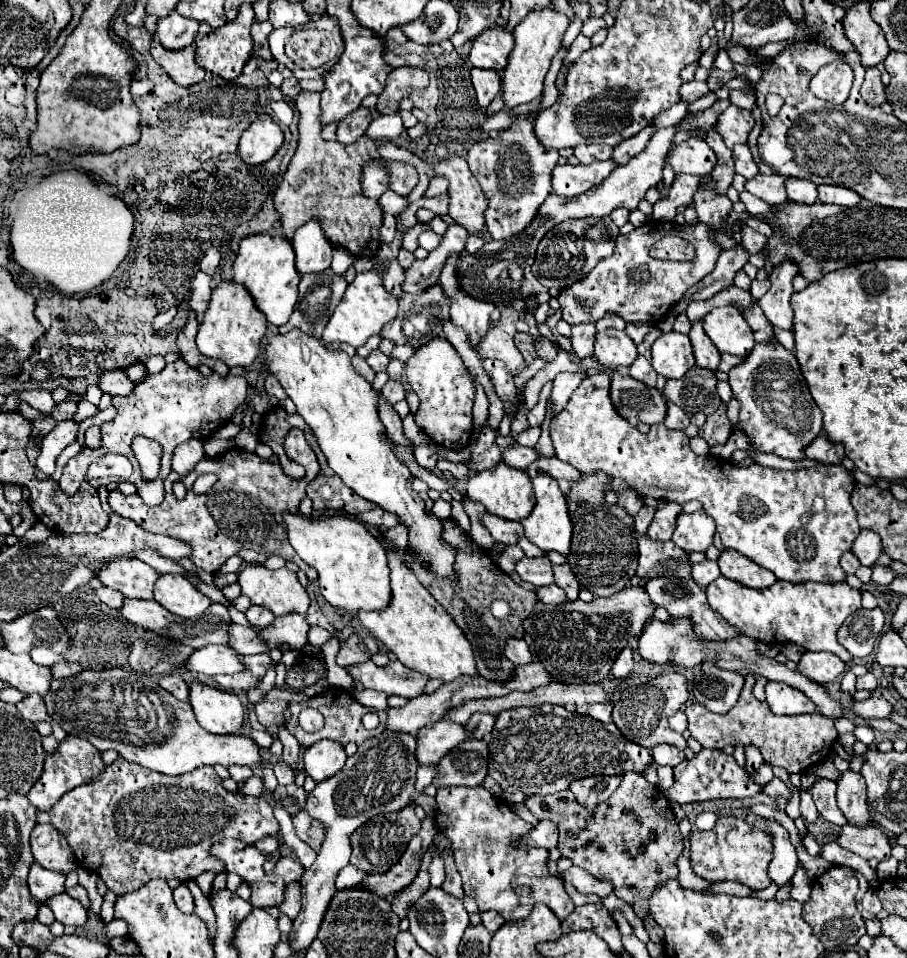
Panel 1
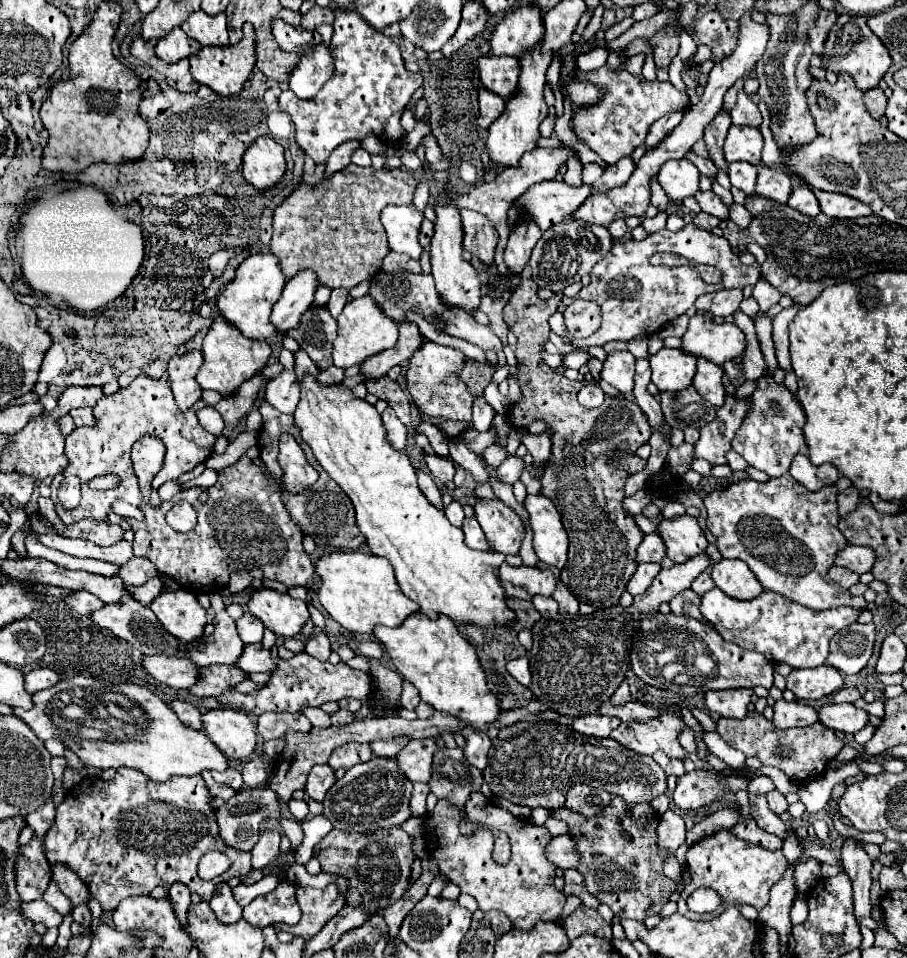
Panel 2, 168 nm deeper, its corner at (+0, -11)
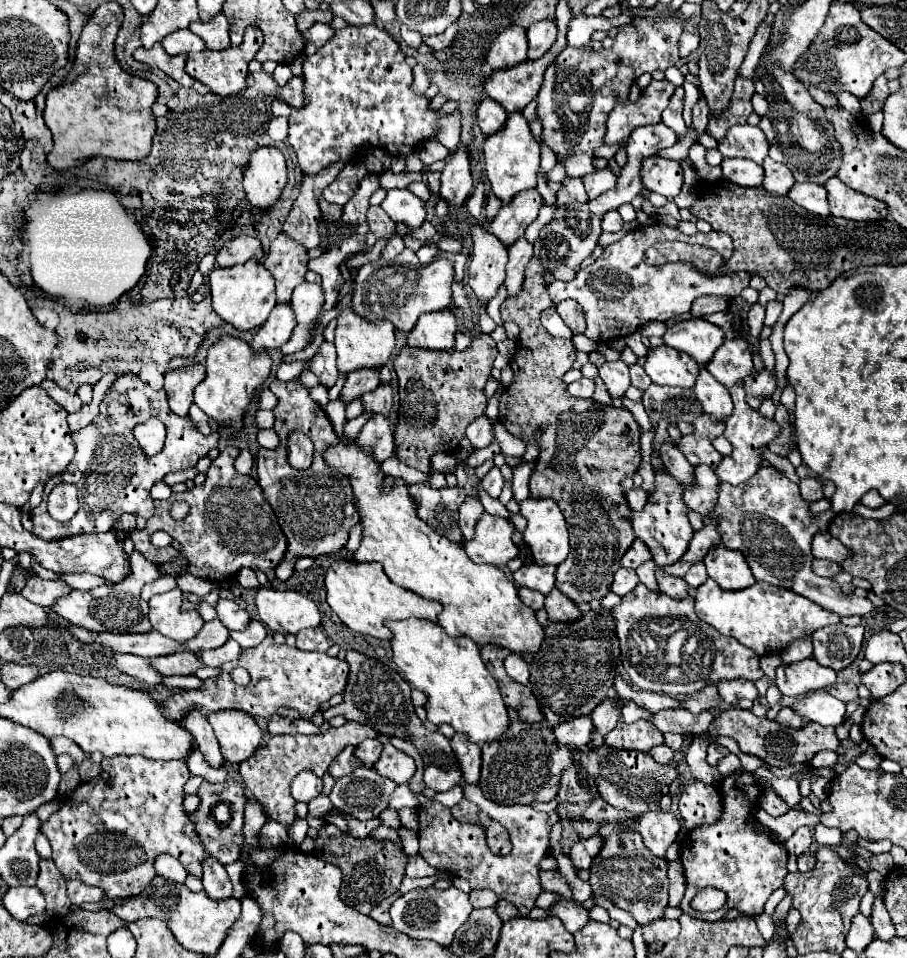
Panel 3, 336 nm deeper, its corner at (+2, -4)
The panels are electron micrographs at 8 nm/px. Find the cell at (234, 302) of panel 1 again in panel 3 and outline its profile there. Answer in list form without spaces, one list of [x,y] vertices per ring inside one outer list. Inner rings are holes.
[[[225,335],[219,343],[215,343],[209,349],[205,369],[207,377],[201,385],[197,385],[193,403],[217,425],[231,429],[231,435],[235,435],[243,429],[243,419],[251,399],[255,397],[257,389],[265,383],[265,379],[271,375],[271,357],[269,353],[253,353],[251,345],[247,345],[245,341]]]

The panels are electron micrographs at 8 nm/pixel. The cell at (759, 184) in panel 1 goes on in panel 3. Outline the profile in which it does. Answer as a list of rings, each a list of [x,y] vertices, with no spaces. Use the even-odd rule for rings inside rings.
[[[767,157],[767,159],[763,161],[763,169],[765,169],[763,187],[765,187],[769,193],[787,195],[789,189],[793,187],[793,183],[795,183],[791,171],[789,171],[785,165],[773,161],[771,157]]]

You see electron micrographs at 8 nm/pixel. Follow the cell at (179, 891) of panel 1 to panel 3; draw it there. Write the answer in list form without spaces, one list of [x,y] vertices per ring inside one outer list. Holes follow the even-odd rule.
[[[157,855],[153,867],[155,867],[157,875],[161,875],[165,879],[171,879],[171,881],[177,881],[177,883],[185,883],[187,871],[175,857],[171,857],[171,855]]]

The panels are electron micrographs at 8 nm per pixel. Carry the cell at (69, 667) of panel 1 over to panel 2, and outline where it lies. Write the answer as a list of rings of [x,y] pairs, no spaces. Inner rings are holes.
[[[35,668],[35,670],[27,672],[25,688],[27,688],[27,692],[35,694],[35,692],[39,692],[39,690],[45,690],[45,688],[55,686],[59,680],[61,680],[59,672],[53,672],[53,670],[49,670],[49,668]]]

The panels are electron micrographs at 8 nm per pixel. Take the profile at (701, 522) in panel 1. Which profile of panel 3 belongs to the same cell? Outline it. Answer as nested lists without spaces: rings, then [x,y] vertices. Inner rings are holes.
[[[665,469],[655,471],[655,487],[649,493],[647,505],[641,511],[633,511],[631,527],[635,531],[635,537],[649,547],[653,561],[659,567],[679,561],[683,557],[685,549],[689,547],[689,541],[693,537],[693,529],[689,525],[687,513],[689,513],[689,509],[683,503],[683,487],[677,485],[677,481]]]

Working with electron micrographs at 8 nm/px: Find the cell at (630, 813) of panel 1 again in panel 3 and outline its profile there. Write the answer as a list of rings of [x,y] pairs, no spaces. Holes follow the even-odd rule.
[[[595,799],[587,807],[585,819],[601,823],[603,827],[601,827],[599,835],[605,837],[605,845],[591,867],[589,883],[593,887],[593,893],[609,897],[617,907],[633,913],[633,917],[641,925],[661,919],[667,909],[667,895],[669,895],[667,861],[661,857],[655,857],[643,845],[639,833],[625,833],[625,831],[617,829],[617,821],[635,821],[633,817],[629,817],[629,813],[621,813],[619,809],[605,805],[605,801]]]

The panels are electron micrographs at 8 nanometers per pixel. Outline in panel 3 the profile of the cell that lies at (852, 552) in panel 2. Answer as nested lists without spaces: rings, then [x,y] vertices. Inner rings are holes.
[[[827,531],[815,533],[813,543],[811,543],[811,551],[813,551],[815,559],[827,557],[829,561],[835,561],[835,563],[841,563],[849,555],[849,549],[845,549],[835,537],[829,537]]]

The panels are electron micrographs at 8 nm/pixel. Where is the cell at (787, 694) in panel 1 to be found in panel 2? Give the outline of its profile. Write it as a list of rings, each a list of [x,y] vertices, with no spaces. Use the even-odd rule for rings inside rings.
[[[777,700],[775,702],[775,716],[773,716],[773,724],[781,730],[785,728],[793,728],[793,726],[811,726],[819,720],[819,712],[817,708],[805,704],[805,702],[799,702],[799,700],[793,700],[793,702],[787,702],[787,700]]]

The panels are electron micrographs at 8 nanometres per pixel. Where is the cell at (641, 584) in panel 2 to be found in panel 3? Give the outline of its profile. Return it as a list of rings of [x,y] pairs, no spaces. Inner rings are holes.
[[[617,569],[617,573],[613,575],[613,583],[611,583],[611,591],[619,597],[623,597],[625,593],[633,591],[633,587],[639,583],[635,571],[631,569]]]

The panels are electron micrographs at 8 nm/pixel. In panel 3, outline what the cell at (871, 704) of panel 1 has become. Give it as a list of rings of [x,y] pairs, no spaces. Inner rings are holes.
[[[815,691],[805,695],[803,699],[795,699],[789,705],[797,715],[805,717],[807,721],[819,723],[819,725],[839,725],[843,723],[845,715],[845,703],[831,697],[827,691]]]

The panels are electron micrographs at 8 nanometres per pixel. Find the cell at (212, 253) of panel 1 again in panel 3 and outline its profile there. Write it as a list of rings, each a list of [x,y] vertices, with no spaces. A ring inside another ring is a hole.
[[[249,235],[237,237],[235,241],[231,241],[229,245],[225,245],[217,253],[217,265],[219,267],[239,265],[239,263],[245,263],[249,259],[255,259],[255,261],[263,259],[261,241],[257,241],[257,237],[249,237]]]

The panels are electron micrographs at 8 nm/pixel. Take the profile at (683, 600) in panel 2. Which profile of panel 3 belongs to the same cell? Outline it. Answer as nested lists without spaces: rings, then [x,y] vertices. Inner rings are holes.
[[[657,567],[655,571],[655,579],[657,579],[657,585],[663,593],[667,593],[669,597],[685,597],[685,593],[691,591],[689,585],[685,585],[685,581],[681,577],[673,577],[673,575],[667,575],[661,567]]]

